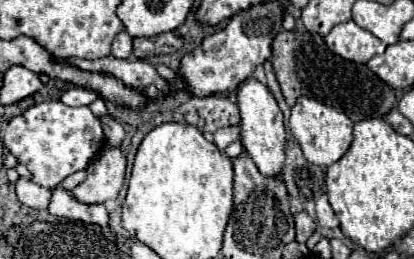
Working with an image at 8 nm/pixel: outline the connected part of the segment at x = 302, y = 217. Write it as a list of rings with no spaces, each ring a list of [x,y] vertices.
[[[297,213],[295,215],[295,229],[297,229],[297,241],[305,243],[315,231],[315,221],[307,213]]]

